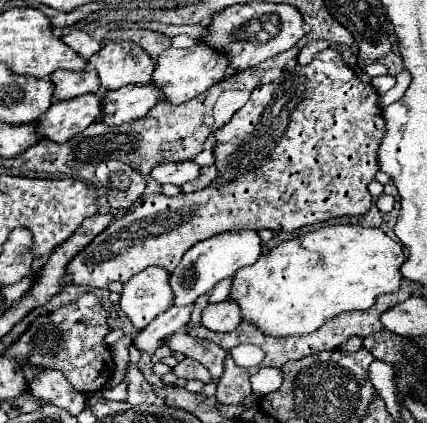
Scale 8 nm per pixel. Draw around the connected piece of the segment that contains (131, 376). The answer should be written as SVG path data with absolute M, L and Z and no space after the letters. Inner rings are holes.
M130 364L128 372L126 372L126 382L128 382L128 398L126 398L128 404L138 406L138 404L154 404L156 402L156 396L152 392L150 384L144 380L144 376L136 364Z

